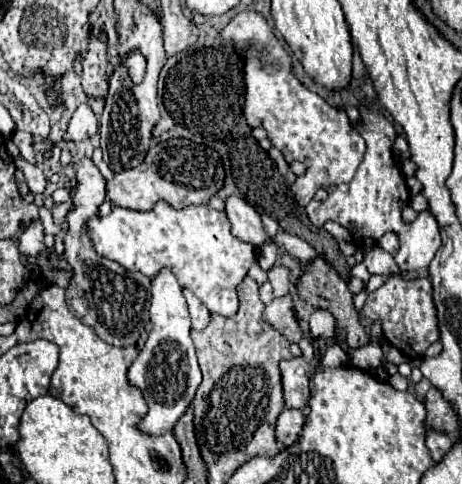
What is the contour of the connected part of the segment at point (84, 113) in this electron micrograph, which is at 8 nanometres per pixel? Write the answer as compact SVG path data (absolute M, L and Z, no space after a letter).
M80 105L70 123L68 123L68 131L66 131L66 139L72 139L72 141L82 141L82 139L90 139L98 133L98 119L96 115L92 113L92 109L88 105Z

